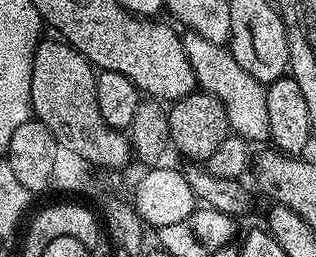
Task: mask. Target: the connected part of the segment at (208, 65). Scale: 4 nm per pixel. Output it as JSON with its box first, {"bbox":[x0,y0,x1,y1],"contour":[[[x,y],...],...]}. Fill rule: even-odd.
{"bbox":[183,31,269,143],"contour":[[[191,31],[183,34],[186,59],[190,59],[190,67],[195,84],[203,92],[214,95],[226,107],[226,119],[229,130],[235,136],[244,138],[249,143],[269,140],[268,120],[266,119],[266,87],[254,75],[242,71],[227,48],[210,43],[202,35]]]}

